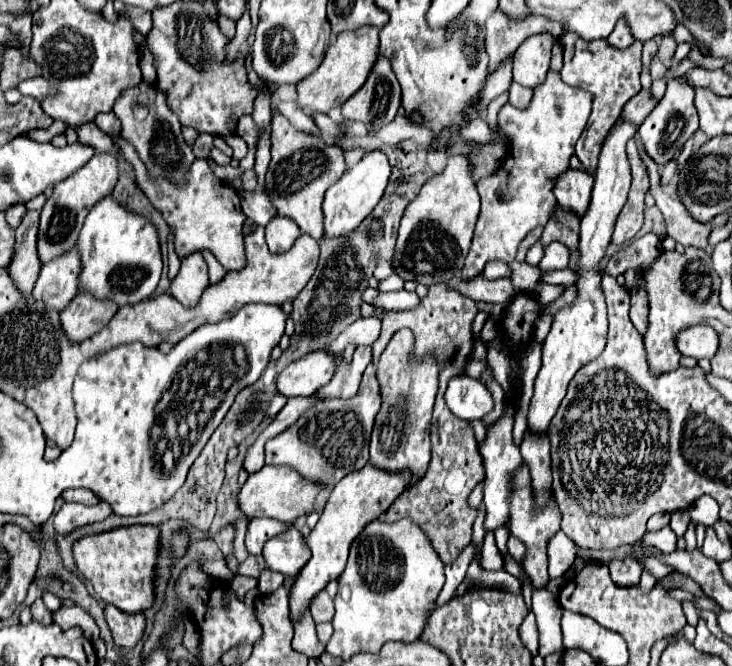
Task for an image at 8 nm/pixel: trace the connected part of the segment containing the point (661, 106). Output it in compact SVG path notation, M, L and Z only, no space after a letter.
M685 76L667 80L667 92L663 100L653 108L653 112L645 118L645 122L639 126L641 142L647 150L647 154L661 166L665 166L671 158L677 158L687 138L699 128L699 114L695 112L695 92L693 86Z

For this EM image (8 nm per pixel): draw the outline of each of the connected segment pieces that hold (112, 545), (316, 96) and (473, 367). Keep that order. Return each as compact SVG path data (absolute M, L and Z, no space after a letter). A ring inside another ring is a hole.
M127 526L111 532L87 534L73 542L73 560L77 570L93 584L93 590L107 604L123 612L143 612L153 604L153 566L157 554L157 526Z
M359 28L355 32L341 32L335 36L335 42L329 44L323 64L315 74L307 76L297 84L297 106L307 114L327 114L331 108L343 106L367 80L375 58L379 52L379 30L377 28Z
M470 359L465 367L465 374L472 378L479 379L487 365L487 363L481 362L480 360Z

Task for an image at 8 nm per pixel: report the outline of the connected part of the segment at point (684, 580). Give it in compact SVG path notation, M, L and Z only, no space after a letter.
M674 571L673 573L667 575L666 577L661 578L661 580L659 580L659 584L661 584L661 582L666 587L682 588L698 597L707 598L707 594L704 594L701 587L692 578L678 571Z

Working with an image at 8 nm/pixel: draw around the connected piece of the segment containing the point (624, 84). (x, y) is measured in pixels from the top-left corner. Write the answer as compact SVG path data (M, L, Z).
M566 31L559 38L563 51L563 67L560 71L561 78L569 86L583 88L593 94L593 112L589 116L587 128L575 146L575 154L579 156L583 168L593 172L597 166L597 156L601 150L601 142L607 136L607 128L615 124L619 118L625 102L639 94L639 74L641 74L641 48L639 40L635 40L627 48L615 48L607 40L579 40L573 32Z

